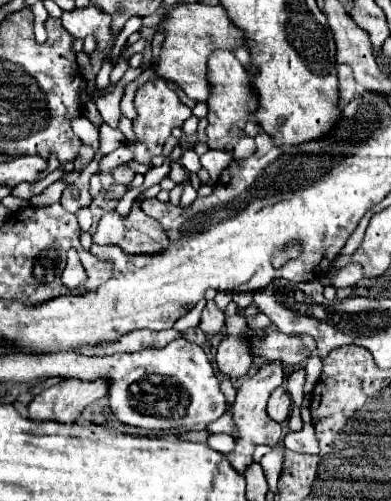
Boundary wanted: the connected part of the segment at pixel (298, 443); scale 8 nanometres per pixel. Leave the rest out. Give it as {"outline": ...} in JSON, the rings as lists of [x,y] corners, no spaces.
{"outline":[[[305,423],[303,429],[297,431],[297,433],[287,433],[283,445],[285,445],[285,449],[297,451],[297,453],[311,453],[311,455],[315,455],[319,451],[319,443],[315,439],[315,431],[313,431],[311,423]]]}

